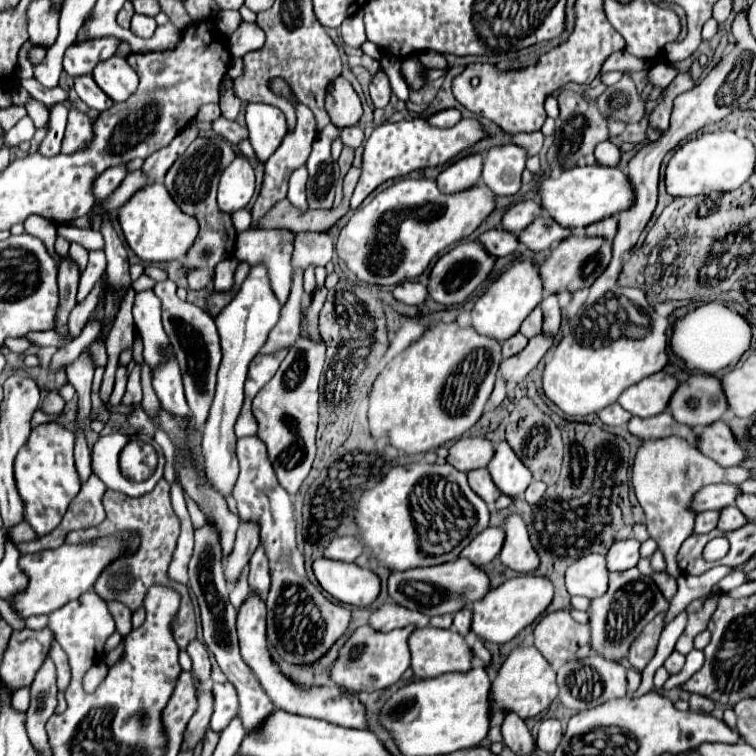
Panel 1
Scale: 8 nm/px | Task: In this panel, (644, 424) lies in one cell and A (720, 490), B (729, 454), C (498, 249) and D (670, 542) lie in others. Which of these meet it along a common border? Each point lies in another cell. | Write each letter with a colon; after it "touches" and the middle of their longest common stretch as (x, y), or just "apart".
A: apart
B: touches (697, 438)
C: apart
D: touches (672, 435)

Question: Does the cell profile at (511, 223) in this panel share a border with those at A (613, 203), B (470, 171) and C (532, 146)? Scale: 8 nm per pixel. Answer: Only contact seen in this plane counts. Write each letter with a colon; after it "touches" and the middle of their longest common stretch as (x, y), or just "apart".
A: touches (542, 207)
B: apart
C: apart

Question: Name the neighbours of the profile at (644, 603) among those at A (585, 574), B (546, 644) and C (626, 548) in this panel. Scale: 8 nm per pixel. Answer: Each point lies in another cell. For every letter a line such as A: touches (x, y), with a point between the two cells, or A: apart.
A: touches (605, 591)
B: touches (589, 632)
C: touches (624, 570)

